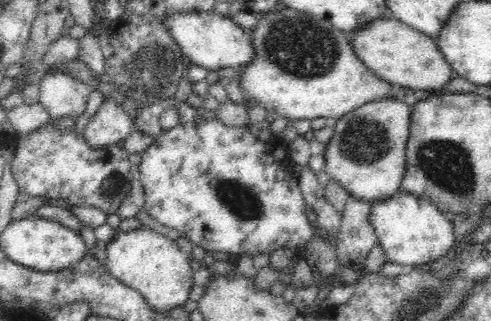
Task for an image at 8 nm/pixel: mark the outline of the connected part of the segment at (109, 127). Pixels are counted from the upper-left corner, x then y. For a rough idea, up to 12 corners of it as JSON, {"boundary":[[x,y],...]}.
{"boundary":[[103,99],[82,133],[93,147],[117,144],[134,130],[121,104]]}

